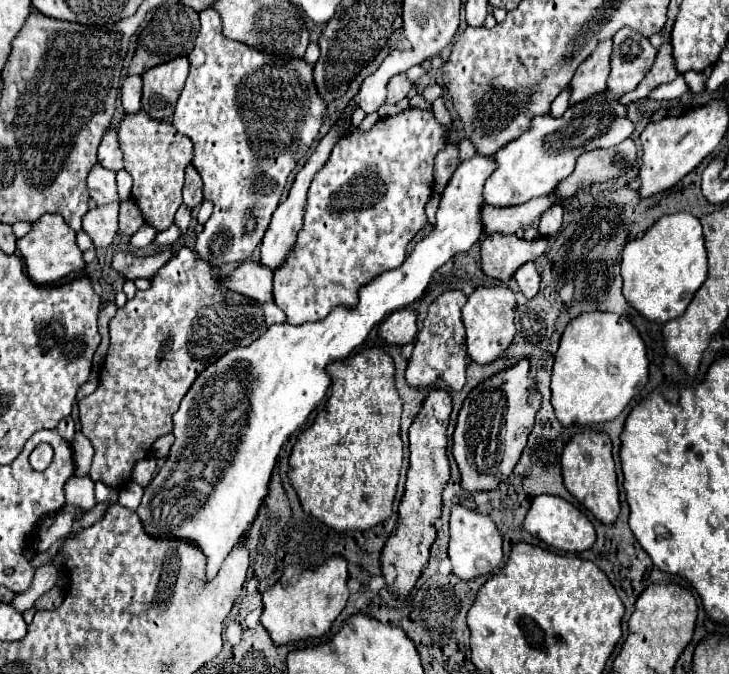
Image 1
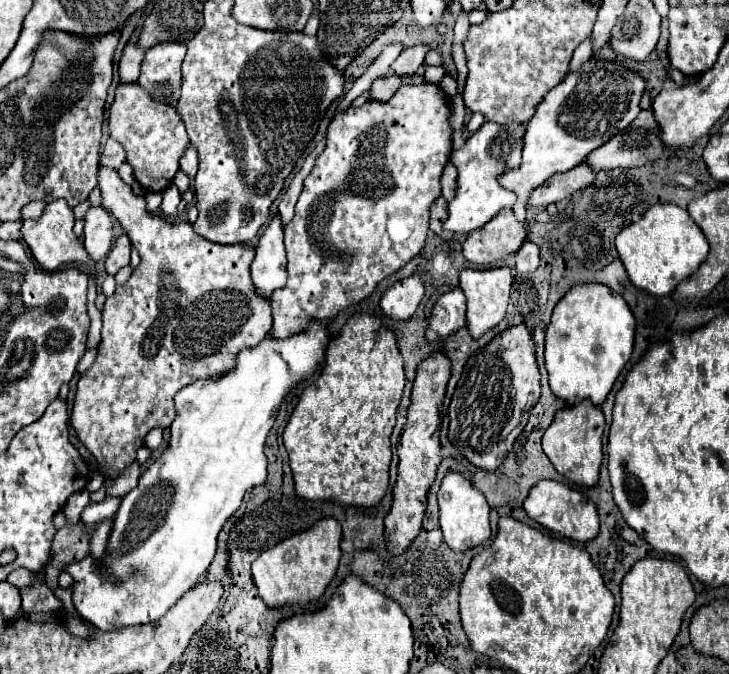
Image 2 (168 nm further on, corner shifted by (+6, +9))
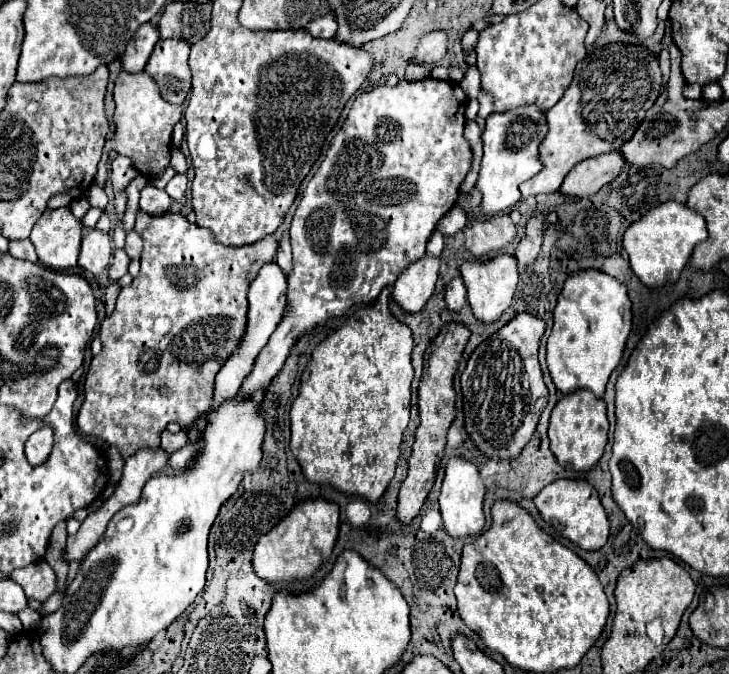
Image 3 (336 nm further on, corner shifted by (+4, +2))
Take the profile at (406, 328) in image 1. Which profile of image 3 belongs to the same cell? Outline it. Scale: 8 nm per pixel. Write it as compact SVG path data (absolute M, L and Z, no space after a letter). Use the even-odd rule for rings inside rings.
M421 257L405 267L395 281L393 297L409 313L417 313L433 295L439 273L439 257Z

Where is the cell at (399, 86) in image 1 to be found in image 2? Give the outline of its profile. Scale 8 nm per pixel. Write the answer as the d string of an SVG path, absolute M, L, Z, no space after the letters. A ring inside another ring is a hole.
M415 46L415 48L407 48L401 52L401 56L393 62L393 72L397 76L411 76L419 70L419 66L423 64L425 54L429 52L429 46Z

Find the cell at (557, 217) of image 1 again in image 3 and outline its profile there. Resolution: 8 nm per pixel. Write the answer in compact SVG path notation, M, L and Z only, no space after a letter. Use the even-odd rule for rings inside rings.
M551 211L546 215L533 215L527 225L525 225L525 235L521 237L519 245L517 245L517 251L515 251L515 257L517 257L517 263L521 267L525 265L531 265L541 249L541 243L543 243L543 227L547 224L557 222L558 217L555 211Z

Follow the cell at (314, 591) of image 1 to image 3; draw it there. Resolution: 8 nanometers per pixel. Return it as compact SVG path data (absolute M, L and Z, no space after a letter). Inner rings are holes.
M321 497L303 499L269 533L257 539L253 549L253 569L261 579L269 583L309 579L319 569L319 565L331 555L337 533L339 533L337 503L325 501Z

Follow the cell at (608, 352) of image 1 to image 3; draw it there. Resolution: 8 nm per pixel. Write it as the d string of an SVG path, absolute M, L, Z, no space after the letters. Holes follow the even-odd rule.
M599 269L575 271L563 283L553 311L555 323L547 341L547 367L561 393L591 389L603 397L611 371L619 365L631 331L631 301L627 287Z

